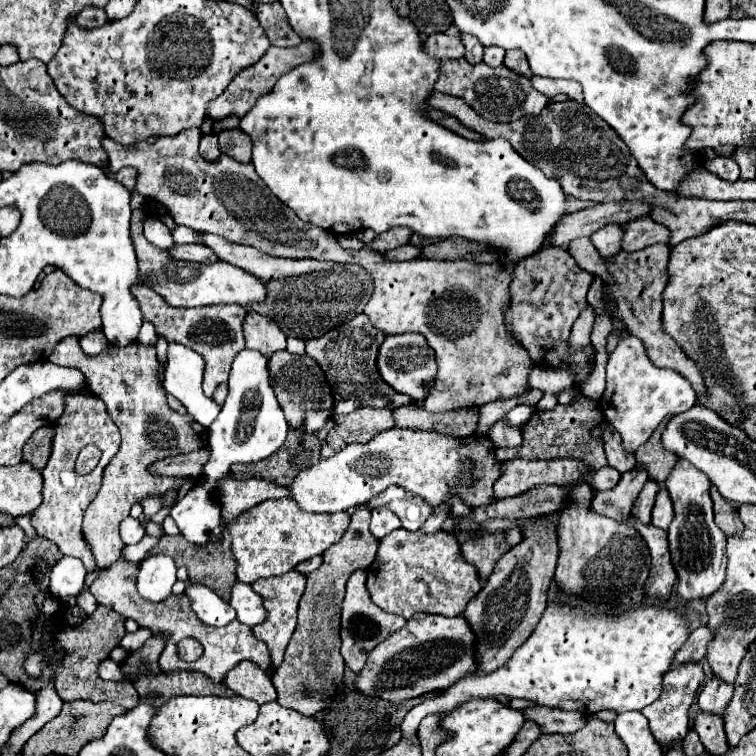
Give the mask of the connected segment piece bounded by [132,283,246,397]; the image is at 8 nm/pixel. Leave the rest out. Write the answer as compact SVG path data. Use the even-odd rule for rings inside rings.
M140 283L132 287L132 295L136 295L136 301L140 303L144 321L150 321L156 327L156 333L160 337L164 337L168 343L182 343L204 357L206 367L204 367L202 391L206 397L212 397L214 389L220 383L228 381L230 365L234 357L244 349L242 323L244 323L246 311L240 305L212 305L212 307L198 307L198 309L172 307L160 295L156 295L154 291L150 291Z

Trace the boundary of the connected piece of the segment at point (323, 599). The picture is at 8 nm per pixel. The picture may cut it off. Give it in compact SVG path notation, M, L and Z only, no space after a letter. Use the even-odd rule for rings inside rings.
M360 507L352 515L344 537L322 553L324 563L312 575L306 575L308 585L298 607L298 627L286 647L282 665L272 675L278 693L276 701L308 717L316 717L328 707L330 699L336 695L336 683L344 673L344 659L340 655L340 611L346 581L356 569L368 569L378 551L378 539L368 531L368 525L370 509ZM304 691L312 691L312 695L304 695Z

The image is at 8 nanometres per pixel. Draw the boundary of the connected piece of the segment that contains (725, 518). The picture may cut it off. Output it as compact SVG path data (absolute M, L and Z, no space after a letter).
M710 487L710 497L714 501L714 519L716 519L716 525L730 537L734 535L736 531L742 531L742 521L740 517L736 515L736 509L734 505L730 505L718 491L716 487Z

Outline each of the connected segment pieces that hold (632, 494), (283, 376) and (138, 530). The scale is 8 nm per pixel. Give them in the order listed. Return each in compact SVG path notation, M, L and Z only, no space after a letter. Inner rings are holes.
M634 465L632 471L622 473L614 489L594 493L596 499L592 499L592 511L616 521L624 521L630 515L632 503L646 481L648 481L648 471L644 471L640 465Z
M276 351L268 359L268 371L270 371L270 383L272 389L278 397L278 403L286 415L286 421L292 429L302 429L304 425L304 415L310 409L324 411L324 409L334 409L334 395L330 385L326 383L324 371L320 365L308 357L308 355L290 355L288 351Z
M128 517L128 519L124 519L124 521L120 523L120 537L122 537L122 541L124 541L126 545L138 543L144 535L146 535L144 525L142 525L138 519Z

